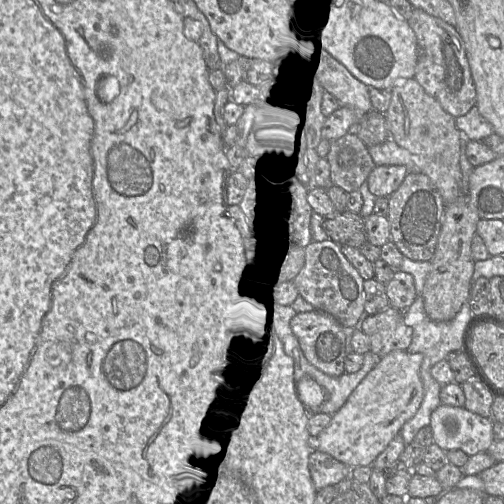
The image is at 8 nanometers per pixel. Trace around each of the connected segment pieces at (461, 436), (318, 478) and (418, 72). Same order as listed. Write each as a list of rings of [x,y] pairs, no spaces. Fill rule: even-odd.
[[[440,404],[431,414],[429,427],[434,444],[444,451],[460,449],[468,456],[487,452],[494,443],[493,419],[465,407]]]
[[[313,449],[310,453],[309,471],[316,491],[335,486],[349,476],[350,468],[331,455]]]
[[[417,8],[407,23],[417,40],[414,80],[454,118],[467,114],[476,105],[476,89],[460,34],[454,26]]]

